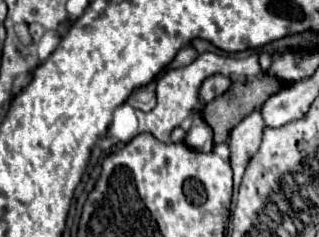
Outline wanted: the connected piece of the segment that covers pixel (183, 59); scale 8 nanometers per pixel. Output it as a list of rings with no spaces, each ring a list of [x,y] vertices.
[[[184,47],[184,49],[180,49],[180,51],[176,53],[176,57],[174,57],[174,61],[172,61],[172,67],[186,67],[186,65],[190,65],[190,61],[194,61],[196,55],[198,55],[196,49]]]

